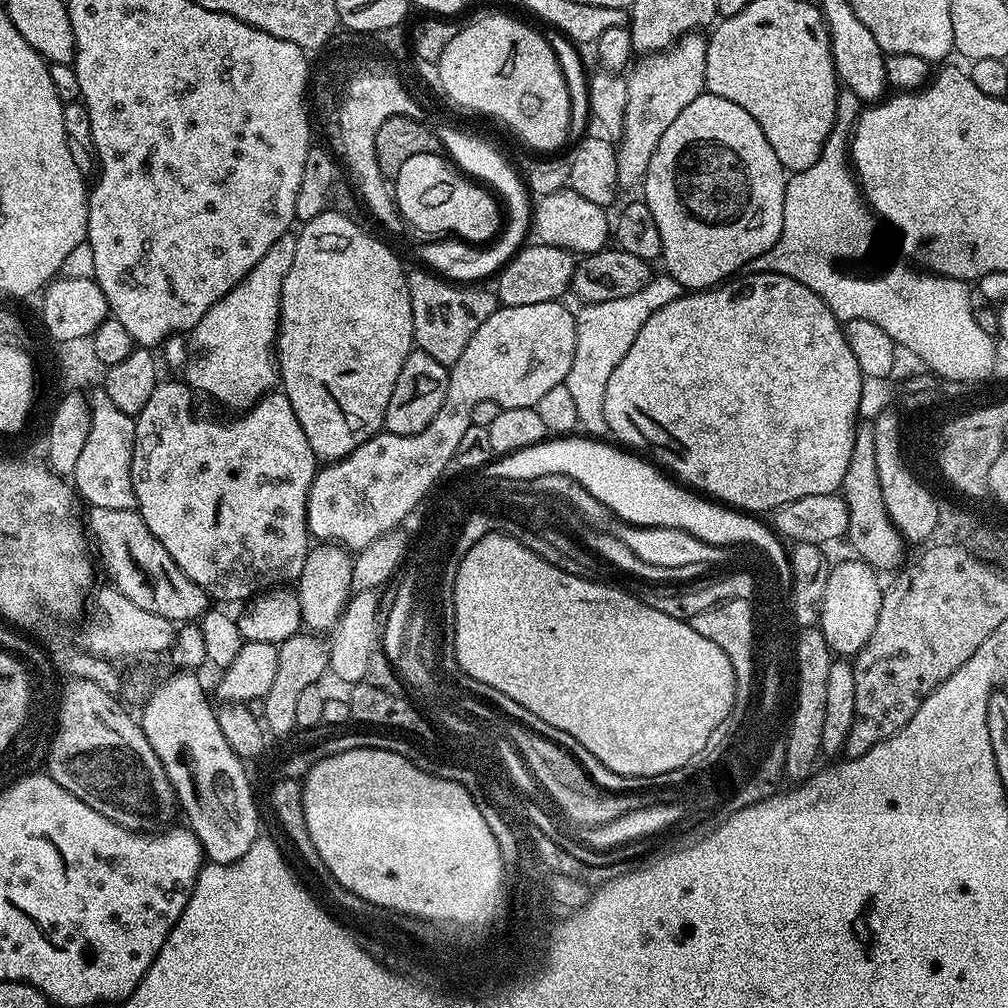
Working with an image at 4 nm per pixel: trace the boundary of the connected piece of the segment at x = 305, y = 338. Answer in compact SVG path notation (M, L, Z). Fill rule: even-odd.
M335 210L323 212L318 218L307 221L303 225L304 228L298 232L296 236L296 249L294 250L294 263L290 265L290 270L286 274L286 282L282 282L282 294L280 295L280 331L276 337L276 355L278 357L278 380L282 385L282 390L286 394L286 398L290 402L290 406L294 406L294 414L298 417L298 426L302 426L302 430L306 433L306 442L310 442L310 450L314 450L317 461L331 462L340 460L344 456L349 456L358 446L362 446L362 442L366 442L370 437L376 435L384 426L384 415L386 414L386 406L390 406L390 394L394 394L394 382L398 382L398 373L402 370L402 362L406 362L406 358L414 351L414 341L412 338L412 303L410 302L410 290L408 289L408 277L406 268L400 265L400 260L383 244L380 240L375 240L368 232L363 232L356 225L357 221L350 216L344 216Z

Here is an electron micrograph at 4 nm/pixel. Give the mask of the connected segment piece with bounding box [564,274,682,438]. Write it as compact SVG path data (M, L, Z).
M656 274L649 284L642 286L638 294L630 294L626 298L614 298L611 302L594 302L583 305L576 312L576 345L574 346L574 362L570 362L570 374L566 374L564 385L570 390L570 399L574 401L574 410L578 413L578 422L589 437L604 438L609 435L606 422L606 382L610 382L610 374L622 358L626 358L626 350L638 338L638 330L646 326L650 314L654 310L662 310L670 302L682 295L679 282L667 274Z

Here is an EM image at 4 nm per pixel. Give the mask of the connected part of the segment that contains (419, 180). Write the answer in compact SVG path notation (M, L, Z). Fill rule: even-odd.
M429 150L423 162L412 163L404 167L404 171L397 174L394 179L394 195L396 206L400 209L400 215L409 225L415 228L428 228L431 232L460 232L463 236L470 236L472 240L480 240L480 236L488 236L492 228L496 228L496 208L492 203L496 201L495 195L487 187L481 192L476 192L476 185L468 188L468 180L456 180L448 168L444 168L444 162L435 151Z

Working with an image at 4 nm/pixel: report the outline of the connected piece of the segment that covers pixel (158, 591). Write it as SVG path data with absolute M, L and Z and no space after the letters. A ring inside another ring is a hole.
M89 507L86 512L86 528L94 541L94 548L100 551L100 560L104 563L104 568L108 571L111 587L116 588L121 594L125 595L130 602L140 606L143 610L150 611L151 614L162 615L162 617L173 622L196 622L201 619L210 608L210 597L208 593L203 592L166 554L162 542L150 534L150 526L140 517L136 510L102 510L101 508Z

